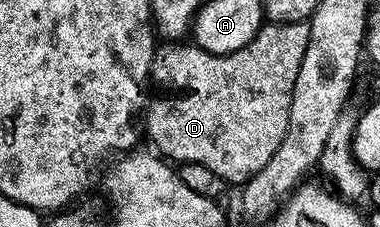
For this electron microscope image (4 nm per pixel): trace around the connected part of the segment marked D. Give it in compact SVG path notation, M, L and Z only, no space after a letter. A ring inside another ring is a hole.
M292 22L291 24L272 24L263 23L261 30L240 50L232 54L217 56L211 52L205 52L193 42L166 42L155 51L154 64L150 68L150 79L152 81L152 99L144 109L144 132L150 135L153 151L157 155L170 162L187 164L188 162L200 162L200 166L208 166L220 178L226 180L227 185L245 185L246 181L251 180L257 172L264 170L268 162L272 159L272 154L280 150L280 142L284 142L284 134L288 130L288 114L292 110L292 90L296 86L296 78L300 74L300 62L304 62L304 50L308 50L308 34L310 25L306 22Z

